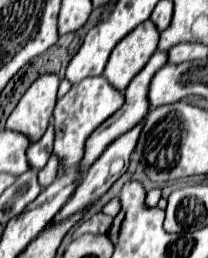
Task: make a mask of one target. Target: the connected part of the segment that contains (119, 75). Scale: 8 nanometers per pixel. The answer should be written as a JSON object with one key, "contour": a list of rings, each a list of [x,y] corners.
{"contour":[[[151,19],[137,25],[129,35],[125,35],[125,39],[121,39],[111,51],[107,67],[103,71],[109,83],[123,91],[155,53],[157,39],[159,31]]]}

